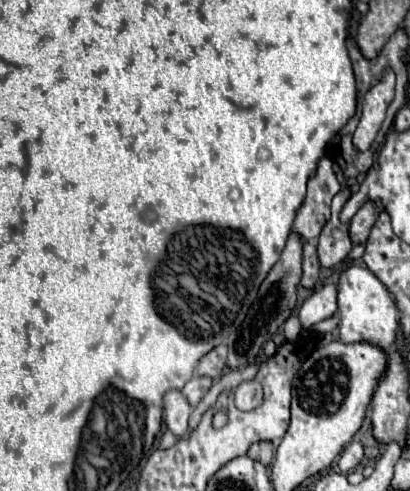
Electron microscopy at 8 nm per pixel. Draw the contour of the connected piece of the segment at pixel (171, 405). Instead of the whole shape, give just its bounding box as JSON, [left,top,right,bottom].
[163,390,191,436]

